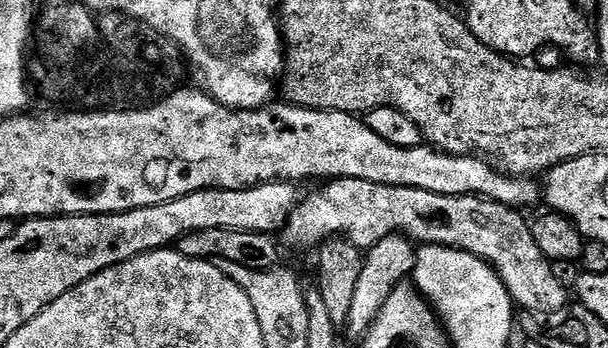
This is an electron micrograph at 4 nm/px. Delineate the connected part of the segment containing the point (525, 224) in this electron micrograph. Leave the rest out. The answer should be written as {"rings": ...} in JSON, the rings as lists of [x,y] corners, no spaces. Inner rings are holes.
{"rings":[[[341,177],[328,180],[319,188],[319,193],[311,193],[302,198],[295,210],[288,214],[282,226],[281,241],[291,249],[311,249],[323,244],[333,237],[342,237],[366,251],[373,248],[381,239],[402,235],[420,246],[439,245],[450,251],[458,251],[472,258],[479,258],[494,269],[496,275],[503,281],[507,294],[521,310],[528,309],[531,313],[548,313],[554,315],[568,304],[567,289],[559,282],[554,273],[552,262],[541,255],[541,247],[531,234],[528,218],[523,218],[520,212],[489,201],[486,197],[458,197],[457,195],[437,195],[433,191],[421,191],[417,187],[389,187],[379,183],[369,183],[365,179],[349,179]]]}

